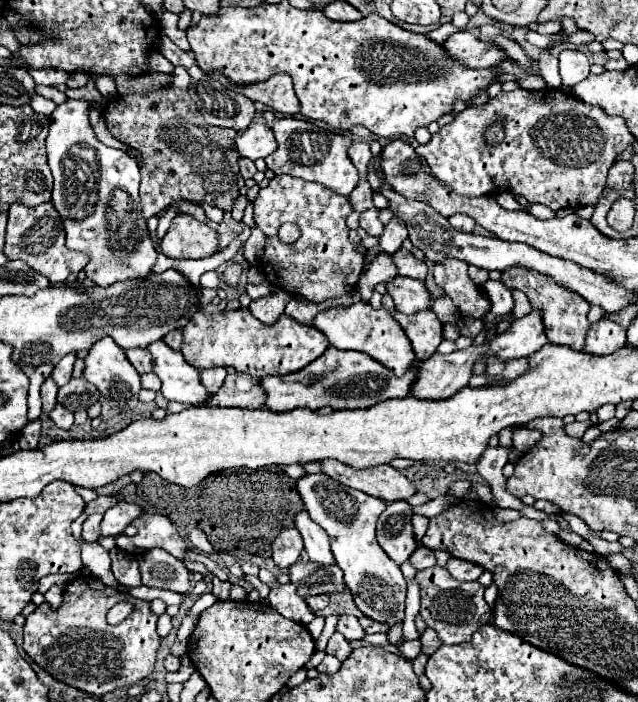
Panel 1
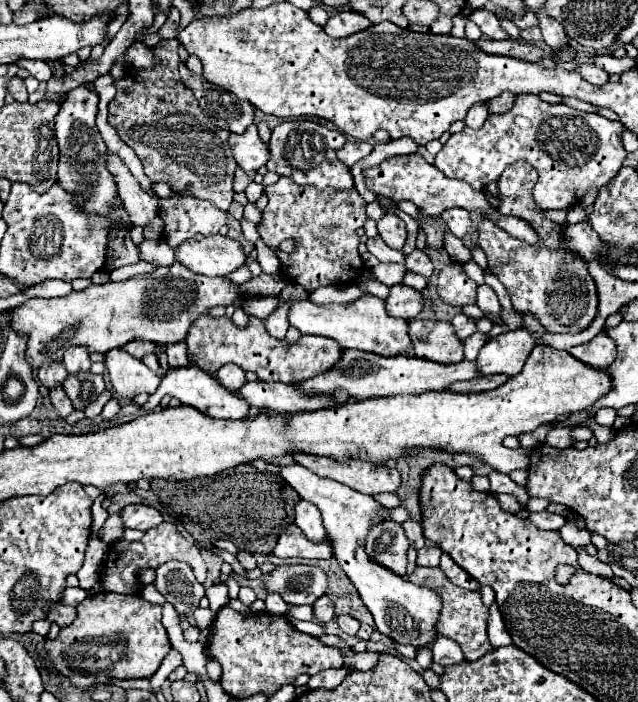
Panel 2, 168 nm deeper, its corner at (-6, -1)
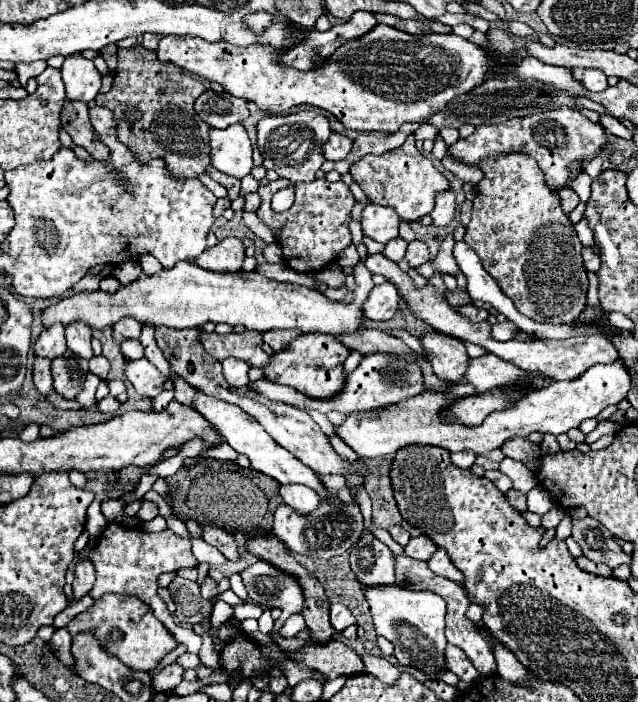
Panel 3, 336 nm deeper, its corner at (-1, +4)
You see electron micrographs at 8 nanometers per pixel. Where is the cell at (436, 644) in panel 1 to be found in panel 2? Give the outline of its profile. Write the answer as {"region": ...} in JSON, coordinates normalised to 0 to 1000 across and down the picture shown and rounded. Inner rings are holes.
{"region":[[[685,902],[682,916],[676,919],[676,927],[679,927],[679,942],[688,947],[707,947],[729,939],[723,922],[710,910],[701,910],[691,902]]]}

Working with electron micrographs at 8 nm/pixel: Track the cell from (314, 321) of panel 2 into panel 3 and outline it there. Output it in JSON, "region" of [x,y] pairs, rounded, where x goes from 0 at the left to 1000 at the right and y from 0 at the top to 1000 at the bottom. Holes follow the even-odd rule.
{"region":[[[574,368],[555,379],[558,396],[558,427],[549,433],[533,433],[514,427],[502,413],[480,410],[470,405],[445,405],[423,399],[404,387],[367,387],[367,390],[342,390],[323,387],[304,373],[276,373],[270,385],[254,385],[245,393],[223,390],[219,399],[204,407],[191,407],[182,419],[166,419],[160,413],[116,419],[88,430],[85,436],[66,444],[69,467],[97,459],[107,464],[110,459],[129,456],[144,467],[163,470],[166,464],[179,464],[188,453],[207,450],[219,462],[232,459],[235,464],[263,464],[263,467],[317,467],[323,459],[335,462],[379,462],[386,470],[436,470],[436,467],[467,467],[473,473],[505,473],[505,476],[542,476],[561,473],[567,450],[567,433],[580,413],[586,410],[583,387],[574,385]]]}

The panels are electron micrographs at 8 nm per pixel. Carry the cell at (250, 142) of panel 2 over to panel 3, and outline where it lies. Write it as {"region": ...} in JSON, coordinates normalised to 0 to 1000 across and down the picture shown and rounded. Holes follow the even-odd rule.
{"region":[[[379,177],[329,185],[329,228],[339,242],[367,254],[395,245],[395,205]]]}

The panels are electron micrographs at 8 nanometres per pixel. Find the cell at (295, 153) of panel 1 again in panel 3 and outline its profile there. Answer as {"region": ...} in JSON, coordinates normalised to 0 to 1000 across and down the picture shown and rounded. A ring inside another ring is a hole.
{"region":[[[455,160],[439,165],[417,165],[401,177],[401,208],[414,225],[414,239],[429,242],[439,254],[451,254],[455,259],[489,259],[505,231],[511,228],[505,219],[508,202],[517,197],[517,174],[495,160]]]}

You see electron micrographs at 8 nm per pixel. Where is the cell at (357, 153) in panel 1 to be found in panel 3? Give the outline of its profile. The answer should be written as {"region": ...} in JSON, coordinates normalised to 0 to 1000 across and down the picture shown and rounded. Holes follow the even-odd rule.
{"region":[[[520,188],[514,202],[508,205],[511,228],[539,228],[549,214],[552,214],[552,199],[542,191],[530,191],[530,188]]]}

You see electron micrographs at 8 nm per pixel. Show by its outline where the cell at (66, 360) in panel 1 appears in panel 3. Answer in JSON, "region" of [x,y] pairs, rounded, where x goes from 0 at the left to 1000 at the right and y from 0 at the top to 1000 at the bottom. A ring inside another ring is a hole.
{"region":[[[113,459],[113,464],[103,464],[103,490],[119,507],[129,507],[135,513],[144,510],[141,481],[141,467],[132,459]]]}

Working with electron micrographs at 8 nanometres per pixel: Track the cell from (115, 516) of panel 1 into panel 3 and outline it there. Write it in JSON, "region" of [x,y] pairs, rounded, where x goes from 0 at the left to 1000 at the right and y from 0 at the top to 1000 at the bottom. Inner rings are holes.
{"region":[[[223,715],[223,724],[216,729],[216,741],[219,744],[232,744],[232,741],[241,741],[248,735],[248,721],[241,715]]]}

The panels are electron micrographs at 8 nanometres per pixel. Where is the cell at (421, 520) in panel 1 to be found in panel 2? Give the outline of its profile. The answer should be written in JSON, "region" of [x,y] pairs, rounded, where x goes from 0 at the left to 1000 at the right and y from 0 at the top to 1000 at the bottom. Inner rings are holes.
{"region":[[[641,739],[641,742],[635,742],[635,745],[632,745],[632,751],[635,751],[638,768],[641,768],[641,774],[644,774],[644,779],[647,779],[647,782],[660,782],[660,779],[666,779],[663,751],[660,751],[660,745],[657,745],[657,742]]]}

